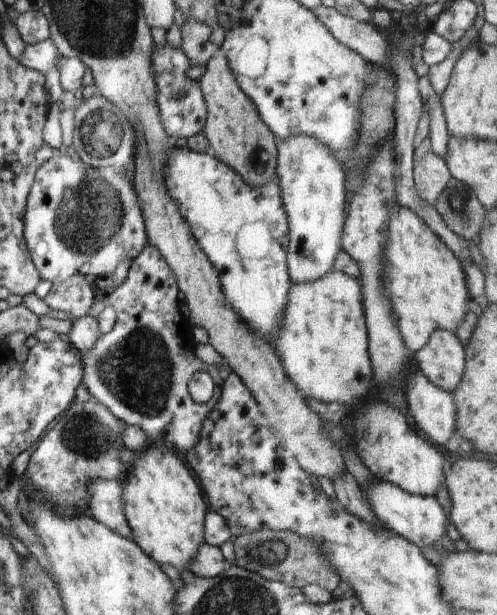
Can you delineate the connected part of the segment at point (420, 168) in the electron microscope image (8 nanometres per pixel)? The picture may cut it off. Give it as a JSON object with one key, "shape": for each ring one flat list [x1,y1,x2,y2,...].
{"shape":[[430,149,427,150,421,159,415,161,412,167,412,174,414,177,414,184,416,187,417,195,428,204,435,205,437,198,440,196,441,191,448,184,451,179,450,171,448,170,447,164,443,159,442,155,435,155]]}

